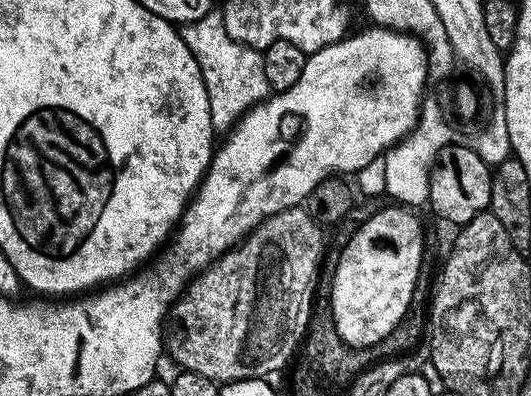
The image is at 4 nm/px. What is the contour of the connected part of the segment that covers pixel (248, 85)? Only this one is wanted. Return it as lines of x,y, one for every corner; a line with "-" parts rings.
217,28
211,31
202,40
201,50
199,46
196,55
205,81
205,91
209,97
209,111
214,131
232,131
248,110
270,97
271,91
267,84
262,53
249,48
235,48
233,39
225,33
224,29

